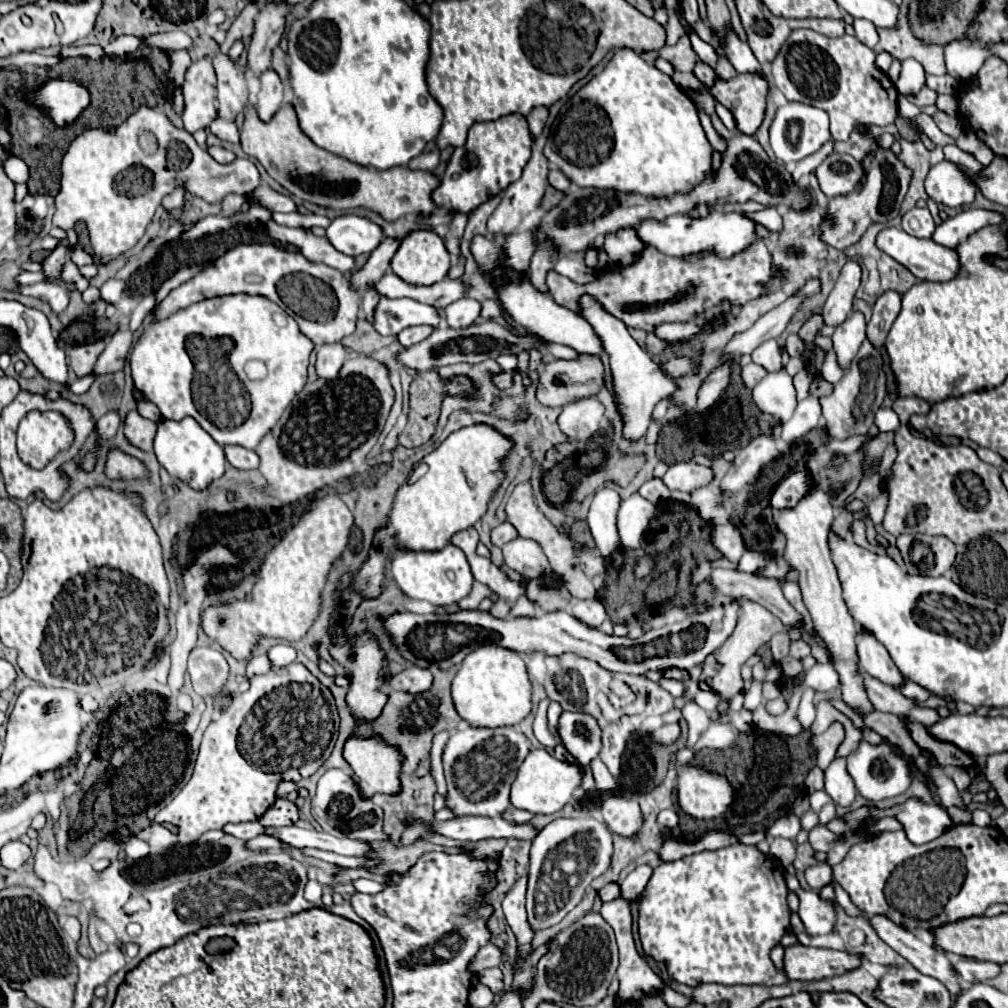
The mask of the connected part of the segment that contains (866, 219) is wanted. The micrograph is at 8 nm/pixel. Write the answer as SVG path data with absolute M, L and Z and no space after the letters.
M876 146L862 158L862 168L864 180L860 180L860 184L848 192L848 196L834 196L828 200L828 212L834 220L834 228L828 228L828 220L822 218L822 240L838 250L858 242L858 236L862 236L870 224L888 224L894 220L900 214L904 196L908 194L912 170L902 160L898 160L892 150Z

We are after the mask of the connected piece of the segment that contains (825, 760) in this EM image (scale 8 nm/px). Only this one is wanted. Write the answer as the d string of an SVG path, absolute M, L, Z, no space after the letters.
M836 726L826 730L820 736L812 736L812 746L818 752L818 768L826 770L836 754L838 744L844 740L844 732L836 732Z

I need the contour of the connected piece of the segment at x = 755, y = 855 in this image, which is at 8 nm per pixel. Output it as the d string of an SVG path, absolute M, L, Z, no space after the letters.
M732 844L720 850L692 854L676 862L662 862L654 868L646 892L638 900L638 934L642 948L656 962L666 964L672 980L692 988L698 984L764 984L776 974L770 950L790 928L786 896L788 888L782 866L770 856L760 854L756 846Z

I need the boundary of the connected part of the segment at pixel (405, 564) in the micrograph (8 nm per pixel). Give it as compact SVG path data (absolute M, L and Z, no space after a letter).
M448 544L442 552L408 552L408 550L394 550L392 554L392 576L402 588L402 592L410 598L426 600L434 606L448 606L456 604L472 590L472 572L468 560L460 548Z

